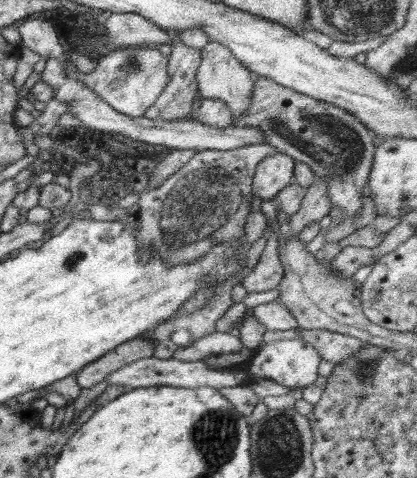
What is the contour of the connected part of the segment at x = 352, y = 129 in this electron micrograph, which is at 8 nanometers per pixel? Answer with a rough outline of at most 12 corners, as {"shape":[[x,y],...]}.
{"shape":[[253,74],[231,124],[326,181],[355,219],[377,147],[353,114]]}

